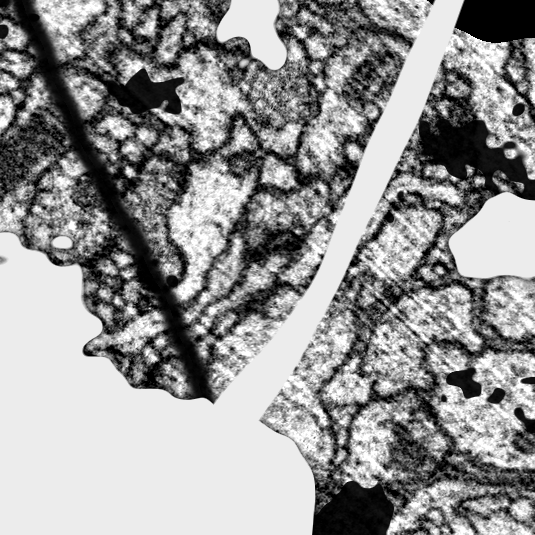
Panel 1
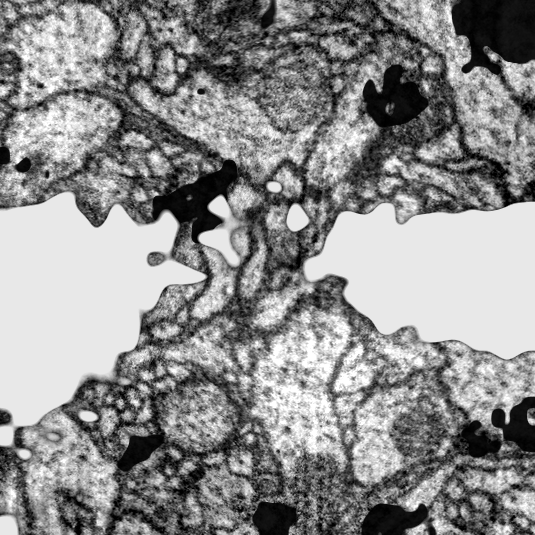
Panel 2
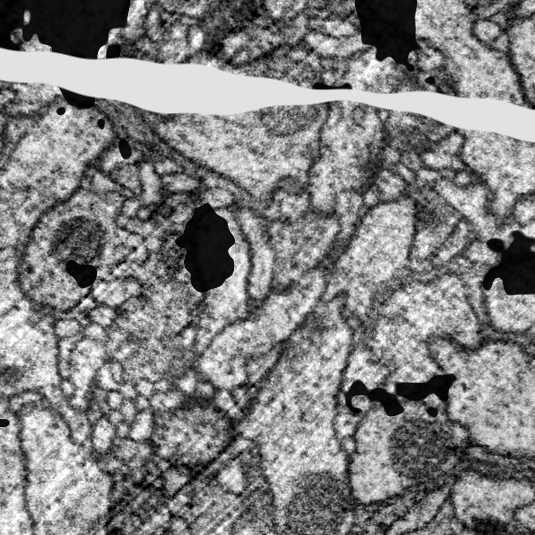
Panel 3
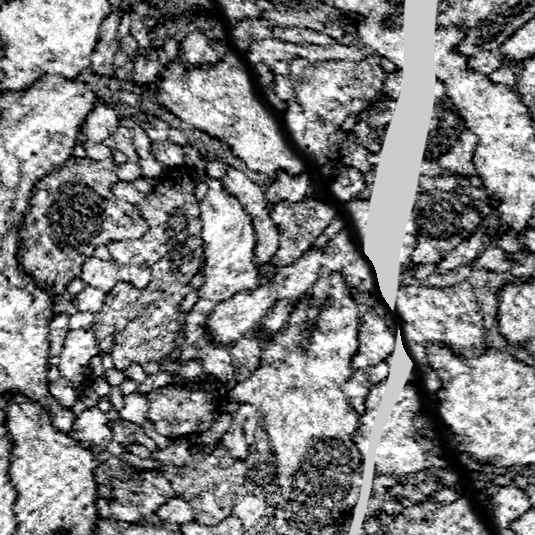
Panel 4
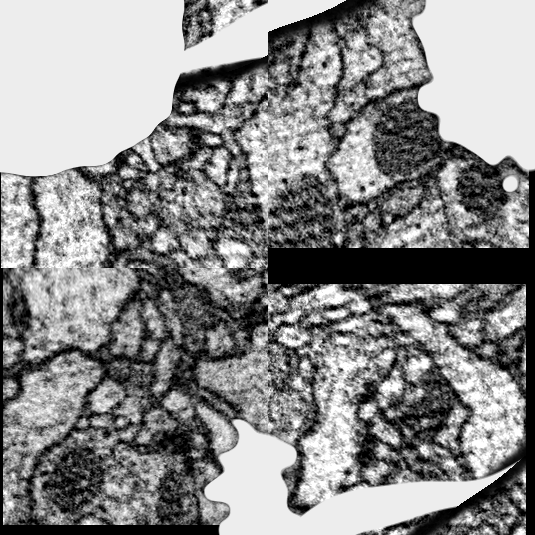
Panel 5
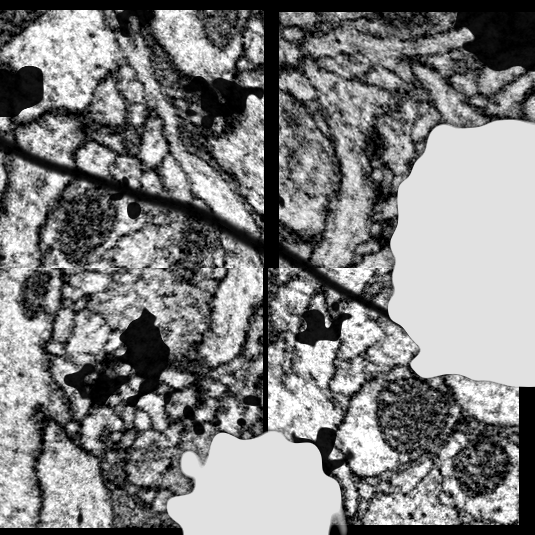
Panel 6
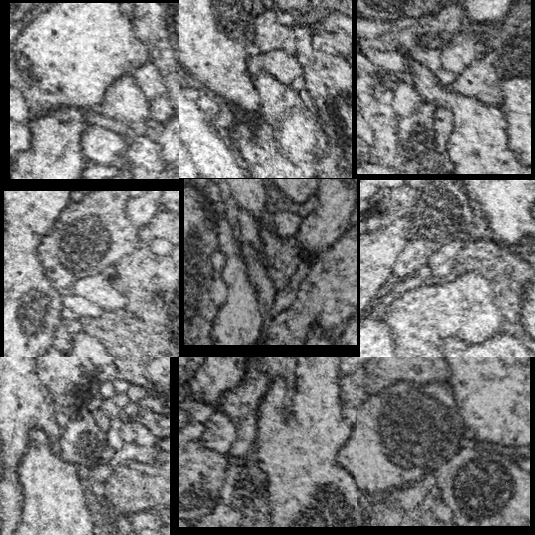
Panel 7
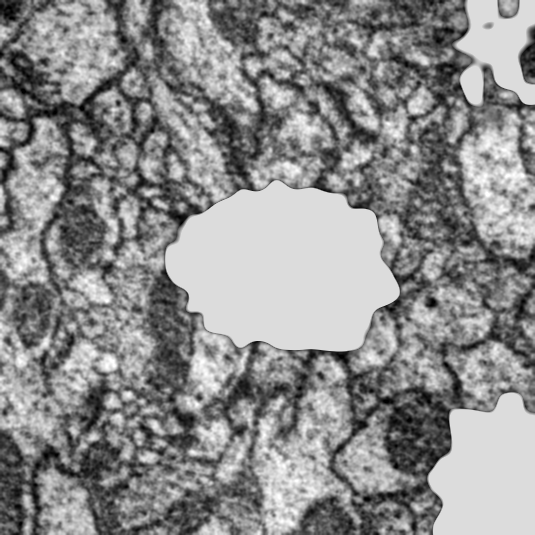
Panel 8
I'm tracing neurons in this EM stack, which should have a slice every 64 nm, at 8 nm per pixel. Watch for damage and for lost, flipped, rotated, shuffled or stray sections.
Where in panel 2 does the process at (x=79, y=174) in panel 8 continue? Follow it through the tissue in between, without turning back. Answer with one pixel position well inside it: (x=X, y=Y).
(x=108, y=164)

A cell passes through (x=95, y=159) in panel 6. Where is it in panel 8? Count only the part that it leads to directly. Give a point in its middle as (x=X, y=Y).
(x=84, y=141)

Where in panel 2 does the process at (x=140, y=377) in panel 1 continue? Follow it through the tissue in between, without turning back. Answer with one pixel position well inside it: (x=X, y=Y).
(x=135, y=402)

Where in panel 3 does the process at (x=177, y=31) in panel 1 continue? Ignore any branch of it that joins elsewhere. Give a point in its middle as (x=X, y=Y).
(x=173, y=53)

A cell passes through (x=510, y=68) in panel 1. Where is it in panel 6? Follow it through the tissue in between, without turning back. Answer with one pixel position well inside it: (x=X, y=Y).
(x=465, y=84)

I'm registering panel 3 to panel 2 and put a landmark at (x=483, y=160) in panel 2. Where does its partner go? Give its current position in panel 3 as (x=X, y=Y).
(x=479, y=166)

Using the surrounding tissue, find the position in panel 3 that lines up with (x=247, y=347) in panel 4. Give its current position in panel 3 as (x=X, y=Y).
(x=246, y=386)

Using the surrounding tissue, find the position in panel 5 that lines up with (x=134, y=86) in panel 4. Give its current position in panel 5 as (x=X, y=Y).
(x=158, y=358)

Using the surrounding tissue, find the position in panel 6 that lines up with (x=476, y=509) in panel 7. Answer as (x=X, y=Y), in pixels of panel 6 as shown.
(x=474, y=489)

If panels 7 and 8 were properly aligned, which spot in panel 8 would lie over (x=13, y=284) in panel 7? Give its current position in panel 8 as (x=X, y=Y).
(x=15, y=279)

